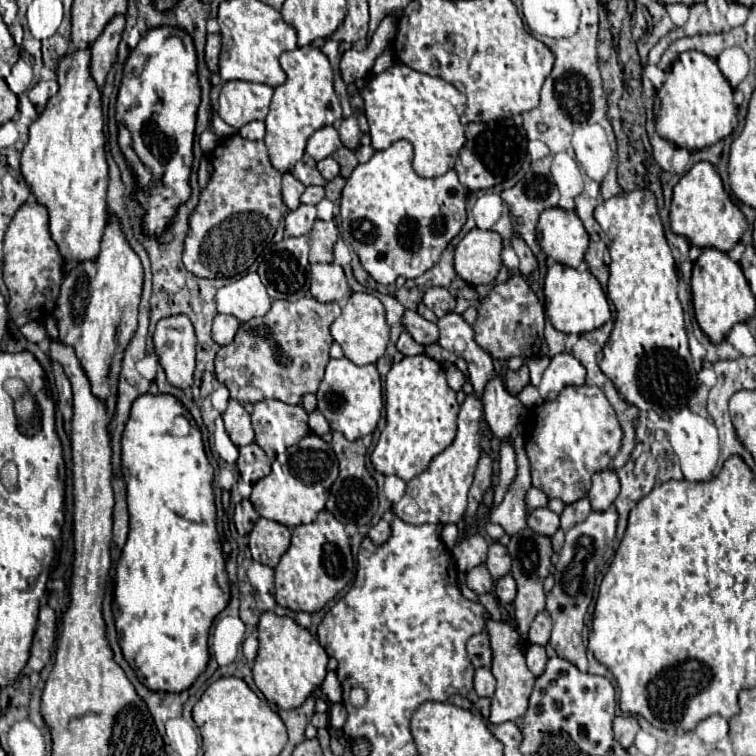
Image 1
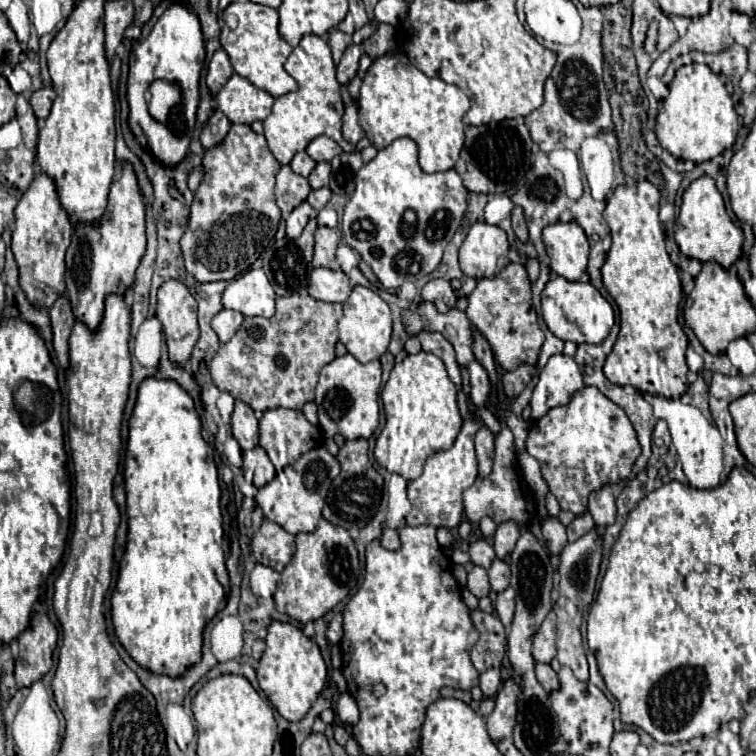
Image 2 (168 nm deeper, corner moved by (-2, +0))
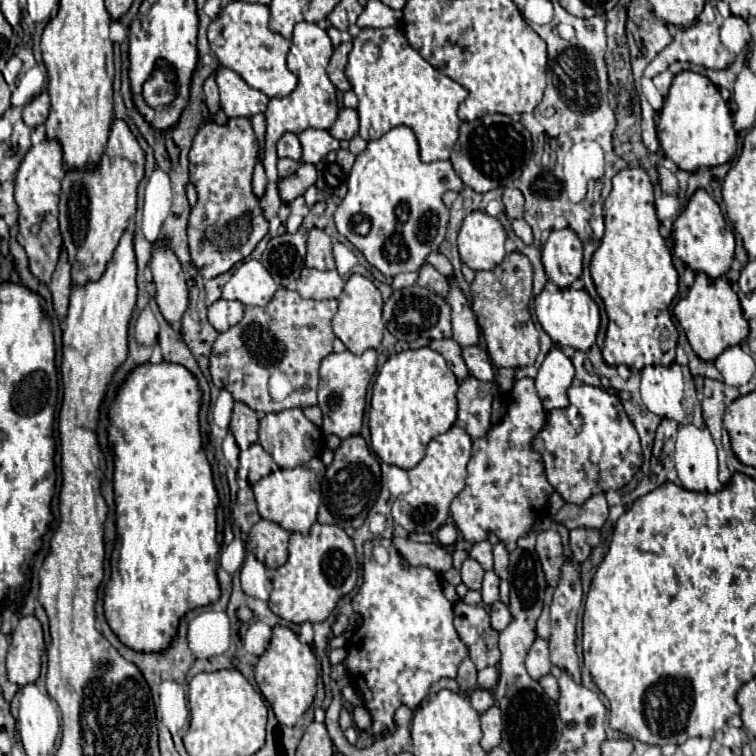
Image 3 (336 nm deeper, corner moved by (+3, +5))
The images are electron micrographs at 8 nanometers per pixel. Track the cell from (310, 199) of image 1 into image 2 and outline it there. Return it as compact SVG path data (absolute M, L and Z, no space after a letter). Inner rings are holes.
M319 188L319 190L311 190L307 202L315 208L315 210L321 210L331 198L331 190L329 188Z

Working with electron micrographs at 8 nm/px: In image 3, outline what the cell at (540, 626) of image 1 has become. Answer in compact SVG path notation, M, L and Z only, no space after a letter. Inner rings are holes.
M536 637L534 645L530 647L528 655L526 655L526 669L528 675L534 681L540 681L544 675L550 673L550 649L548 649L548 641L544 641L542 637Z

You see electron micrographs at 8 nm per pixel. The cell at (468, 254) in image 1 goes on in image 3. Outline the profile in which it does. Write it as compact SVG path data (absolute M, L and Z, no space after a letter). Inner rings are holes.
M472 211L466 215L458 233L458 251L462 261L474 269L494 269L502 263L506 249L506 231L496 217L484 211Z

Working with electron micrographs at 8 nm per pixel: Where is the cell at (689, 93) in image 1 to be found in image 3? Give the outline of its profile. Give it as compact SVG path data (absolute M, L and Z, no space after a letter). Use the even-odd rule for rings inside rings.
M680 73L674 77L664 107L656 121L660 149L672 159L678 169L698 171L728 163L736 153L736 131L732 125L732 113L722 99L716 85L698 73Z

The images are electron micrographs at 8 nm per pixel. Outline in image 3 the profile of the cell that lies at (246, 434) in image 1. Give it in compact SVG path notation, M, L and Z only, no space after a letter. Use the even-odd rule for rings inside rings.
M236 403L232 421L230 421L230 433L236 437L236 443L240 449L248 449L252 443L258 441L258 415L252 411L246 403Z

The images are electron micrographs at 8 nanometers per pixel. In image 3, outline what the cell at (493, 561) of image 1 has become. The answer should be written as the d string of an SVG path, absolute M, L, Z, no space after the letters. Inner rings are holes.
M488 571L488 573L484 575L484 583L482 583L482 591L480 591L484 605L492 605L494 601L500 599L500 595L498 595L498 585L500 585L498 575L496 575L494 571Z

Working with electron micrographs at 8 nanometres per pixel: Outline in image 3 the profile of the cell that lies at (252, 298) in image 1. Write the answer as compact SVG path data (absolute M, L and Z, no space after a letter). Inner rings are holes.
M248 259L242 261L222 287L222 299L236 299L246 307L264 307L278 289L280 285L272 279L268 269L260 261Z

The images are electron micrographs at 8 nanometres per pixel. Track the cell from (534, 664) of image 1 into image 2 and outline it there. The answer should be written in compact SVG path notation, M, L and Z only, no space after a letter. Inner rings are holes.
M537 662L537 664L535 664L535 676L537 676L539 684L541 684L547 692L551 692L551 690L555 690L555 688L559 686L557 674L555 674L555 670L553 670L549 664Z

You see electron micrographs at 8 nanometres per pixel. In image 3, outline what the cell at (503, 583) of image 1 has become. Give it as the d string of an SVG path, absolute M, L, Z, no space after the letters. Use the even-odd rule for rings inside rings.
M496 601L492 607L490 607L490 625L494 631L502 631L510 625L510 611L506 605L502 605L500 601Z

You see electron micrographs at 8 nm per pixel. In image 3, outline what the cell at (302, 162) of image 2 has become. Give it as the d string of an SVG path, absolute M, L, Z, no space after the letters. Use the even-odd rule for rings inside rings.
M284 133L278 139L276 147L278 147L278 157L290 157L294 161L300 161L300 157L302 157L302 147L294 133Z

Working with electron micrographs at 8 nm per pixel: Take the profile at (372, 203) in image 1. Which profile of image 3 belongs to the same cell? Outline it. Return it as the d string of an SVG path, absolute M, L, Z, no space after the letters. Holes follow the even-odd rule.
M400 125L384 133L380 139L368 141L366 149L356 157L348 177L348 193L334 213L334 223L338 233L386 277L418 271L426 257L432 251L438 251L446 235L450 211L442 203L444 191L462 191L462 187L464 183L450 161L422 163L414 131ZM364 217L370 219L372 227L370 233L362 237L354 227Z

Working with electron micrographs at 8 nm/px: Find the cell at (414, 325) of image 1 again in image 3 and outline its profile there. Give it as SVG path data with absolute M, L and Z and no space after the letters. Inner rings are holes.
M454 339L432 341L430 349L438 351L438 353L446 359L450 371L456 375L458 381L464 381L464 379L468 377L468 367L466 367L466 363L464 363L464 359L462 359L462 347L460 347Z

